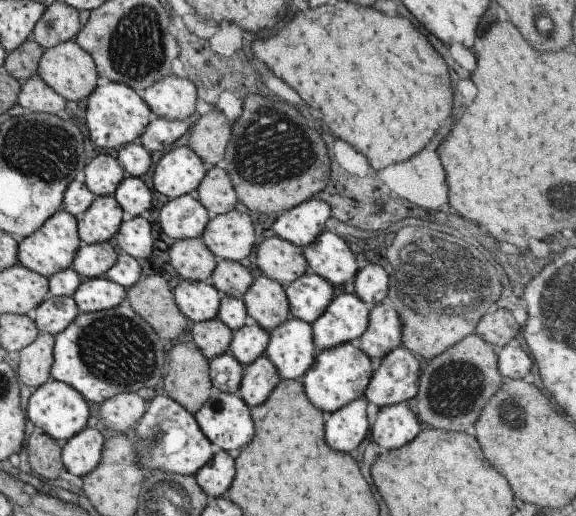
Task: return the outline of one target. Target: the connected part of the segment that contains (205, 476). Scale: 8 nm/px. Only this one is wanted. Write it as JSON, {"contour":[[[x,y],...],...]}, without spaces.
{"contour":[[[221,450],[197,471],[195,479],[208,497],[222,497],[233,482],[233,475],[235,475],[235,461],[229,452]]]}

